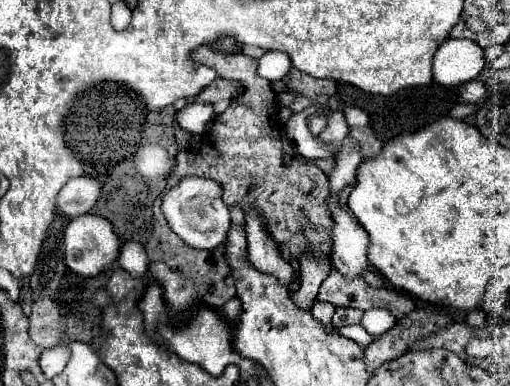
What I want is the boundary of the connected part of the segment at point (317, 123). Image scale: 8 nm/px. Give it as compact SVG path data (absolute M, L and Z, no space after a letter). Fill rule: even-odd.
M314 113L308 117L308 129L312 131L312 135L320 135L324 131L324 127L328 125L328 117L324 113Z

